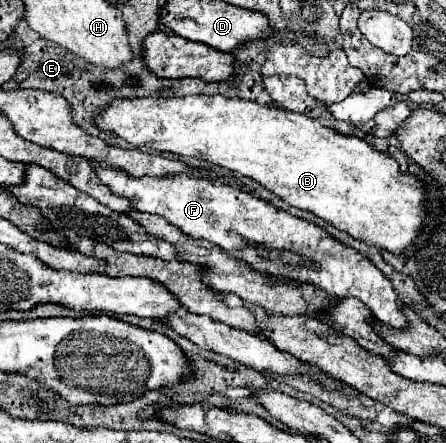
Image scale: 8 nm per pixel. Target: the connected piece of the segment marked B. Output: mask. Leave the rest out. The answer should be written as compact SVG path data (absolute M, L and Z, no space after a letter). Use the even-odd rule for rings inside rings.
M190 95L172 99L114 99L98 117L98 127L110 131L134 147L148 147L156 151L168 151L174 155L196 157L212 165L226 167L234 173L250 177L262 183L268 191L276 193L288 205L314 213L316 217L332 223L334 227L350 233L354 239L386 249L394 255L406 255L406 249L414 245L426 223L428 199L426 185L410 175L402 173L394 157L374 149L358 137L340 135L320 121L306 115L284 111L278 107L258 105L256 101L226 99L222 95Z

